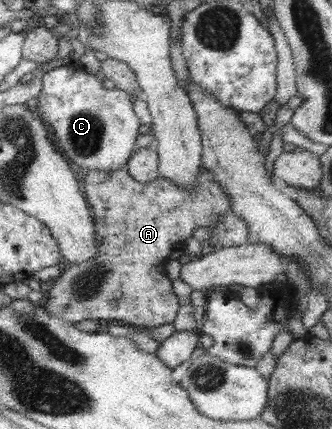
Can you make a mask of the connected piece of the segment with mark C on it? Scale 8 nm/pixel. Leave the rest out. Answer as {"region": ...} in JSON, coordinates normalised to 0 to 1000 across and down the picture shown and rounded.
{"region":[[[190,152],[123,175],[133,198],[114,224],[111,263],[148,294],[178,352],[229,385],[268,399],[310,396],[340,401],[377,394],[410,357],[416,322],[425,315],[425,277],[413,270],[401,226],[364,207],[322,207],[283,172],[259,168],[244,154]]]}

